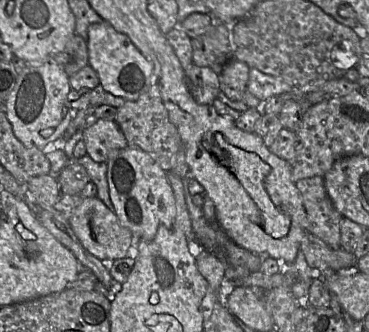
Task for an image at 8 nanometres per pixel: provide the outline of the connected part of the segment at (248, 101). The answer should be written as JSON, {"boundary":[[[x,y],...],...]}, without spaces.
{"boundary":[[[256,68],[249,70],[247,91],[242,100],[234,101],[223,92],[219,92],[217,99],[240,113],[252,107],[260,107],[261,103],[274,95],[290,93],[293,88],[282,79],[268,75]]]}

